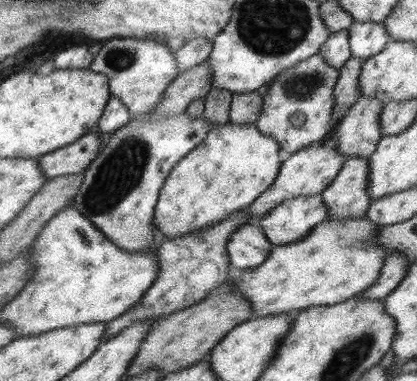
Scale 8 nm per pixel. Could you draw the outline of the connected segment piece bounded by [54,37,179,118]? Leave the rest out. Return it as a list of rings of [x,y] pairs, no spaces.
[[[114,37],[106,40],[96,56],[92,55],[86,46],[76,46],[76,48],[60,52],[56,56],[54,68],[89,68],[103,74],[108,79],[110,94],[122,101],[132,118],[150,114],[151,110],[160,104],[166,87],[179,73],[176,68],[175,56],[166,42],[152,38],[140,40],[138,38]]]

